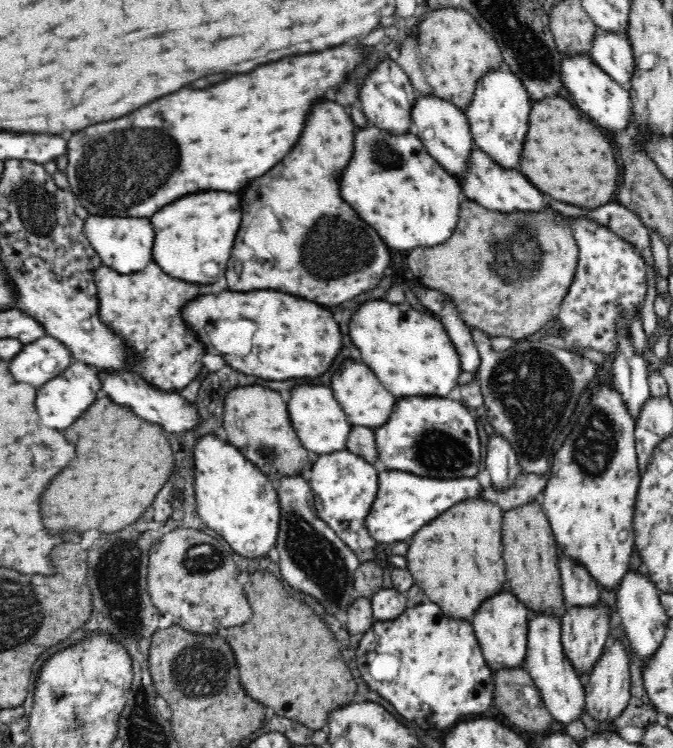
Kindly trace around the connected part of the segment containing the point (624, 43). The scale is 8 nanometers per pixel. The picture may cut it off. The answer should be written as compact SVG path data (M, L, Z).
M598 30L592 42L590 57L612 80L626 88L630 86L635 60L628 38Z

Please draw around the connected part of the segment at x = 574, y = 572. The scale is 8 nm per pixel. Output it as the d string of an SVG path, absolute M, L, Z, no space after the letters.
M559 554L558 567L561 573L564 603L569 608L596 608L600 606L600 588L596 581L569 558Z

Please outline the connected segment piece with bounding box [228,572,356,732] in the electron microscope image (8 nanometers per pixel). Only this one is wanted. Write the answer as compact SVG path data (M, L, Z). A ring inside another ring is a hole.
M268 572L252 574L250 582L244 586L244 592L248 596L254 614L248 624L228 630L228 644L232 646L232 652L236 656L236 664L240 670L240 684L244 686L246 694L252 700L270 706L278 716L300 722L313 731L320 732L324 728L325 732L330 713L352 704L352 698L356 694L356 684L340 656L338 642L332 638L332 632L326 628L326 624L308 606L290 598L282 582L278 582L272 574Z

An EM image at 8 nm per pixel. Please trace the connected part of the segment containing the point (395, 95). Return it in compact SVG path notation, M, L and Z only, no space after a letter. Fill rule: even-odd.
M384 60L376 70L372 70L365 81L365 86L360 91L358 105L374 128L392 136L402 136L415 131L412 108L416 107L418 100L419 96L414 85L399 64L393 60Z

